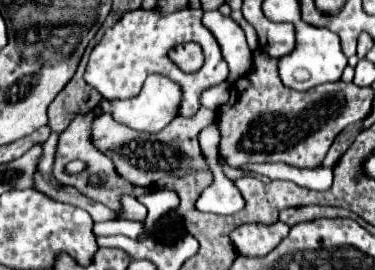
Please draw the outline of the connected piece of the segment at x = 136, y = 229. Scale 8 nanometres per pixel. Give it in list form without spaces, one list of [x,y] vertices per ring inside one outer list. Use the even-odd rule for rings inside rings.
[[[107,220],[107,222],[95,224],[97,236],[123,234],[123,236],[129,236],[129,238],[137,240],[139,236],[145,234],[145,230],[147,230],[147,228],[145,228],[143,222],[131,222],[131,220]]]

